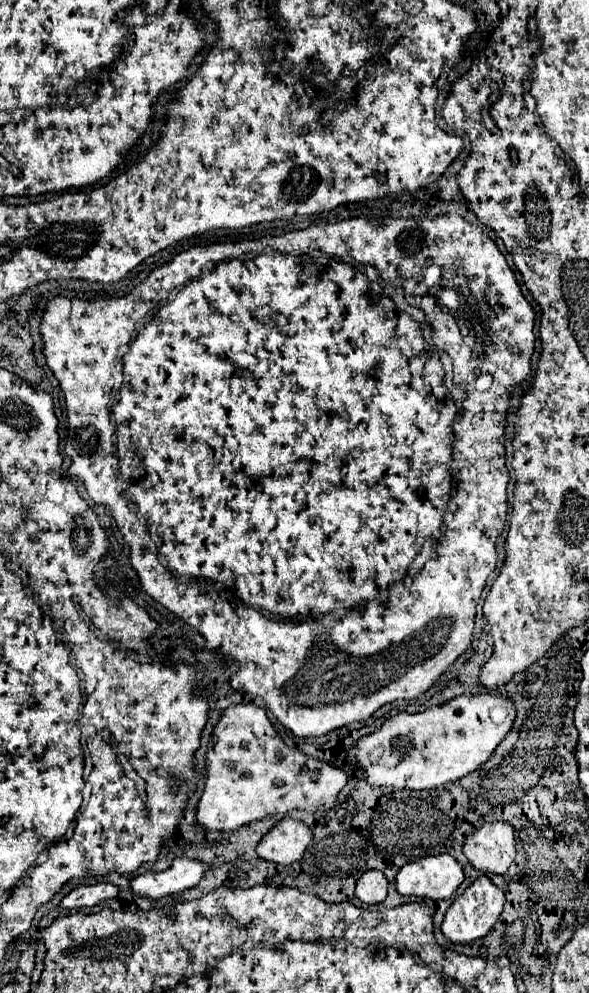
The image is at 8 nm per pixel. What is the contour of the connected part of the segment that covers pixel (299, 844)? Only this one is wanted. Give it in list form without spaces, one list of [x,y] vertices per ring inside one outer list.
[[[283,818],[275,824],[273,832],[261,840],[257,846],[257,854],[263,860],[271,860],[275,864],[289,866],[299,862],[313,840],[313,832],[307,824],[291,818]]]

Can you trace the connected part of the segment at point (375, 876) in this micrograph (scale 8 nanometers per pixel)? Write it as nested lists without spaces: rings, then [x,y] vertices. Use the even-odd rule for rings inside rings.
[[[369,870],[357,880],[355,896],[363,904],[381,904],[387,896],[389,890],[389,880],[381,870]]]

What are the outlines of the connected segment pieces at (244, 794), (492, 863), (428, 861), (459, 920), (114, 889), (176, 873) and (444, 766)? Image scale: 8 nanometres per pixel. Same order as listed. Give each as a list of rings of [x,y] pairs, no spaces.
[[[255,704],[229,706],[215,726],[213,740],[217,740],[217,746],[207,752],[207,786],[197,808],[199,824],[207,826],[209,830],[235,830],[243,824],[263,820],[265,816],[287,814],[291,810],[331,810],[333,804],[337,804],[339,792],[347,784],[347,774],[339,766],[333,766],[333,762],[289,748],[269,722],[267,712]]]
[[[507,822],[483,824],[463,844],[463,854],[479,872],[505,874],[515,860],[515,832]]]
[[[427,856],[419,862],[405,864],[397,878],[397,892],[405,896],[425,896],[431,900],[447,900],[463,882],[461,864],[449,856]]]
[[[479,876],[461,896],[455,898],[455,902],[449,906],[441,932],[451,940],[451,942],[471,942],[477,938],[483,938],[489,934],[493,924],[503,912],[505,904],[505,894],[489,880],[489,876]]]
[[[93,884],[93,886],[77,886],[75,890],[71,890],[63,900],[61,900],[61,908],[91,908],[97,906],[103,900],[109,898],[117,898],[119,894],[119,886],[115,884]]]
[[[175,858],[165,872],[145,872],[131,880],[131,888],[137,896],[163,898],[167,894],[183,892],[201,882],[207,872],[207,864],[193,858]]]
[[[479,692],[479,694],[461,694],[441,706],[433,706],[419,714],[399,712],[395,718],[387,720],[379,730],[361,738],[357,746],[351,750],[351,758],[355,758],[355,766],[361,768],[367,776],[367,782],[373,786],[393,786],[393,788],[409,788],[409,790],[429,790],[443,786],[447,782],[459,780],[465,774],[477,770],[483,762],[489,760],[499,742],[507,736],[515,722],[517,710],[513,700],[505,696],[505,692]]]

